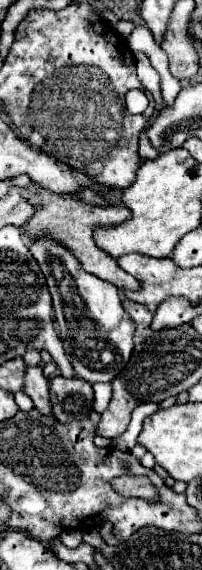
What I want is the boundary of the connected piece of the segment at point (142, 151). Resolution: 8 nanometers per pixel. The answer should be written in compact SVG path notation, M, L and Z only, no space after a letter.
M156 104L155 111L153 115L151 116L149 123L146 125L143 131L141 131L139 136L138 154L142 161L151 160L158 157L157 151L155 151L151 143L149 143L149 139L146 135L146 132L147 132L147 129L149 129L149 127L151 127L151 125L153 124L153 121L155 121L155 119L157 118L157 115L159 114L159 109L161 109L161 107L159 107L159 105Z

